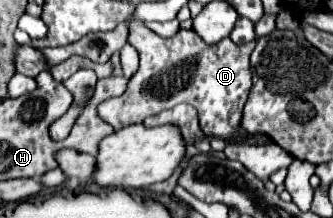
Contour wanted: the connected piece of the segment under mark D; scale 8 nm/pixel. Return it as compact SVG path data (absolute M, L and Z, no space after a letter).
M133 20L129 26L129 44L133 44L139 52L139 70L129 78L123 96L107 100L99 106L99 116L115 130L121 130L133 122L143 122L147 116L155 116L177 104L191 104L197 108L203 134L225 140L225 156L241 162L257 178L267 180L269 174L279 168L287 168L293 162L291 154L271 140L265 144L237 142L253 136L241 126L241 116L251 90L249 56L255 48L255 40L235 44L231 38L223 38L223 42L207 46L193 30L179 30L175 36L163 38L145 28L141 20Z

